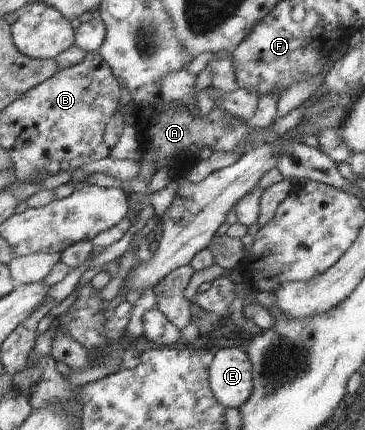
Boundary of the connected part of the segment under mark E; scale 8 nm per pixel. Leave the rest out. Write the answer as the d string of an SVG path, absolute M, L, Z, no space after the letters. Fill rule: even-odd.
M221 345L209 370L215 397L228 408L239 409L255 389L254 367L250 355L237 347Z

